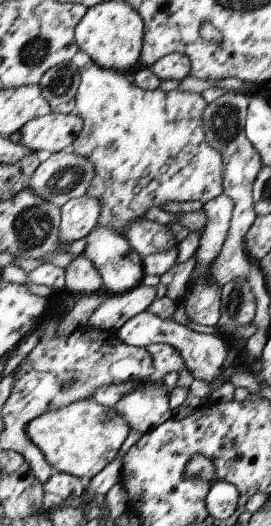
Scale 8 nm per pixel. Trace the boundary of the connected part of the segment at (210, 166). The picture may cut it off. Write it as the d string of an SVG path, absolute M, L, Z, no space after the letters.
M93 61L89 67L83 67L80 71L81 83L79 84L75 96L76 106L74 109L75 113L83 119L84 125L77 139L64 150L67 151L67 153L75 153L75 155L89 159L89 161L93 163L93 167L95 167L95 175L93 175L93 179L91 179L91 185L89 185L85 196L89 195L89 197L93 199L99 199L99 203L101 203L101 213L97 223L99 229L101 229L101 227L103 227L103 229L111 229L111 231L115 231L117 235L125 237L125 227L131 225L131 223L143 221L147 211L153 207L162 208L168 202L201 201L201 203L204 204L223 194L223 155L221 155L215 147L211 147L206 141L205 131L203 131L203 109L207 107L207 104L201 94L190 91L179 91L178 89L170 92L164 92L159 88L144 90L137 87L137 85L130 80L128 74L118 72L117 70L103 69L103 67L99 67L99 65Z

